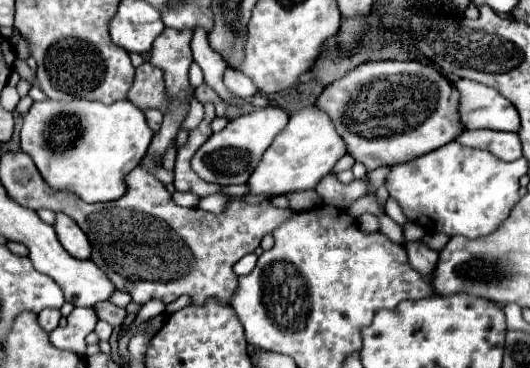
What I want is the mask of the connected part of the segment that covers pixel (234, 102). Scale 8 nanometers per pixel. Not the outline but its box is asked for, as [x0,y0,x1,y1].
[191,27,244,107]

